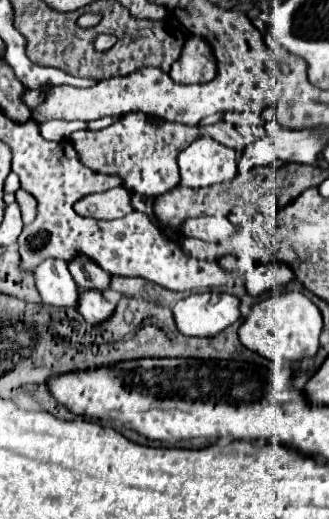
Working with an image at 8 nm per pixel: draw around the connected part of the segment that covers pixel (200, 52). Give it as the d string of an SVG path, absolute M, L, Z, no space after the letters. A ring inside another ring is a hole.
M190 36L182 58L170 68L170 78L178 84L206 84L216 76L216 58L210 46L200 36Z

